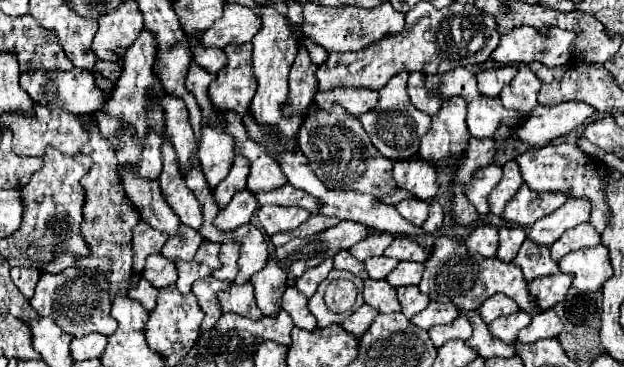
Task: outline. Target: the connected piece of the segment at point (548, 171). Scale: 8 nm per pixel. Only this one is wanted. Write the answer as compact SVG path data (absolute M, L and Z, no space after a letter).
M548 144L542 148L530 148L528 152L522 152L520 156L516 156L516 162L520 166L520 174L524 178L524 182L532 188L532 190L564 190L570 188L570 196L586 196L592 202L592 214L590 214L590 222L592 226L602 232L604 224L608 224L608 206L604 200L604 178L598 174L598 170L594 168L592 160L576 146L576 144Z

